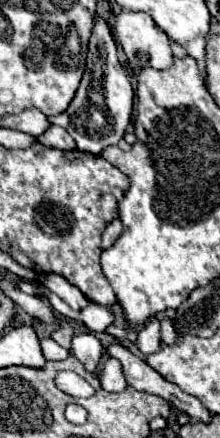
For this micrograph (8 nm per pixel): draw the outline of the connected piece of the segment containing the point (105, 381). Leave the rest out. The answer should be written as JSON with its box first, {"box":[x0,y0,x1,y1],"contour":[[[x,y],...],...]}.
{"box":[101,360,125,392],"contour":[[[107,360],[107,362],[113,362],[115,368],[109,368],[109,366],[103,368],[103,372],[101,372],[101,386],[107,392],[121,392],[121,390],[125,390],[125,378],[123,378],[121,366],[115,360]]]}

